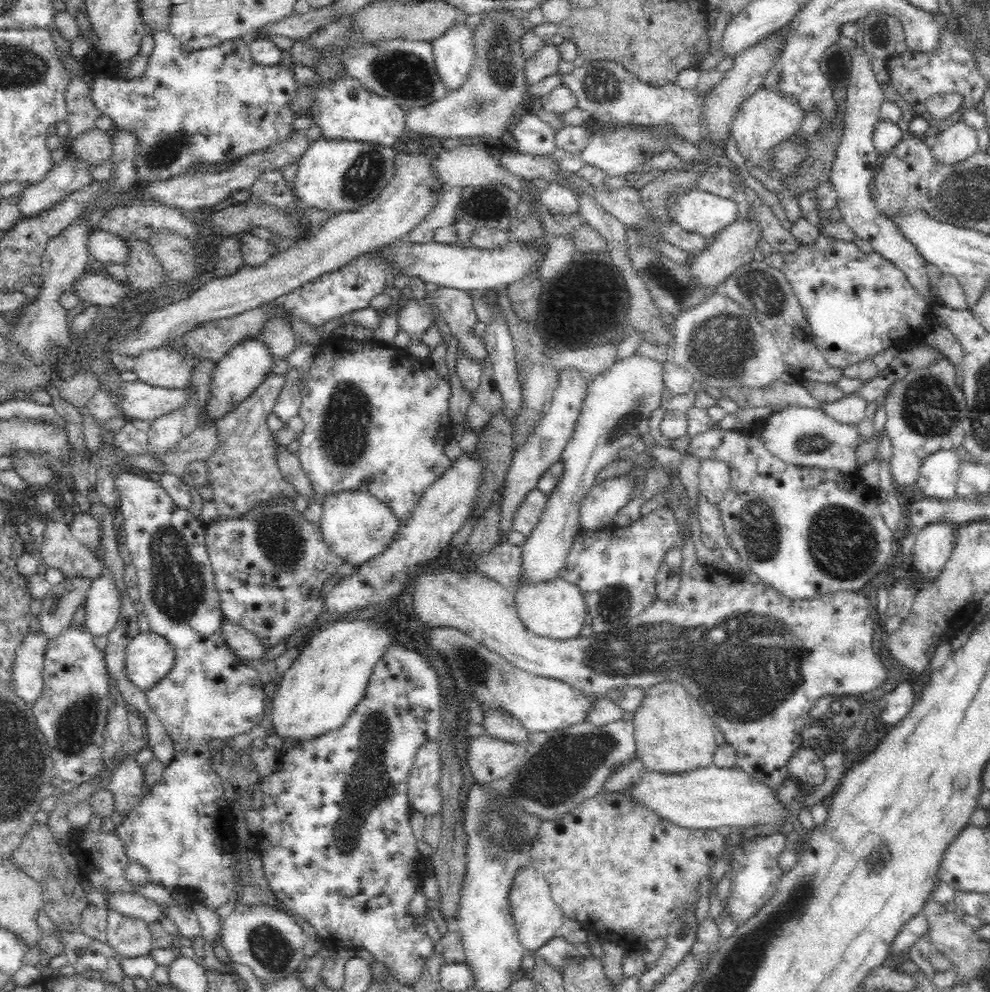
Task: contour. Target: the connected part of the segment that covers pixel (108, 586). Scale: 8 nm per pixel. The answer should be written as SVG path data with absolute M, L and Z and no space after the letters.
M102 574L100 578L93 579L84 604L85 624L84 629L92 637L108 634L120 615L120 599L114 590L113 582Z

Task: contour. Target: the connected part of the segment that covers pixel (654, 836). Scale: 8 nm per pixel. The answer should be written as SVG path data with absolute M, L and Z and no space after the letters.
M604 791L597 794L596 797L590 798L584 803L568 812L563 818L557 820L541 822L538 826L538 834L534 836L534 840L528 846L528 858L530 864L536 868L545 877L549 890L551 891L552 898L556 904L562 909L564 918L568 917L572 920L580 922L582 928L588 934L596 937L600 943L612 942L615 946L626 949L628 952L641 953L644 950L644 943L646 941L654 941L656 939L664 939L668 934L667 930L670 923L688 906L692 903L698 902L699 893L698 886L700 880L707 877L711 869L716 865L717 861L722 858L723 851L726 848L726 840L717 831L709 829L682 829L664 819L658 819L654 813L644 811L642 807L636 807L632 801L628 801L626 797L622 797L617 792Z

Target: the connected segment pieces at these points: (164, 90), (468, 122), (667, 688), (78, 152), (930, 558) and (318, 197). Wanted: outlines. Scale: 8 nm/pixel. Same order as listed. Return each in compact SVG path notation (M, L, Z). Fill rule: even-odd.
M169 29L151 30L149 33L154 37L154 48L151 53L147 54L146 70L144 69L139 77L131 80L122 80L118 77L104 78L100 76L92 79L87 86L87 94L89 94L89 101L93 104L93 108L100 115L107 116L110 120L113 120L114 125L122 129L124 133L130 135L133 132L135 134L137 143L133 154L133 168L135 168L138 182L145 180L158 182L183 176L186 172L194 173L196 170L190 169L194 164L198 166L198 164L216 164L216 162L235 162L248 154L256 154L256 152L262 152L262 150L272 150L272 148L276 148L276 144L280 144L280 142L284 142L286 138L290 137L291 132L294 131L292 128L293 119L296 118L294 109L290 107L290 102L296 98L299 83L294 79L294 75L285 61L270 66L257 63L251 57L247 37L236 37L235 39L221 42L219 45L204 47L200 50L188 50L169 32Z
M496 7L484 11L482 20L471 28L472 60L466 82L440 100L410 108L404 113L405 132L450 144L484 137L498 139L507 133L520 113L518 106L527 91L522 52L524 34L526 26L519 9Z
M666 679L657 683L652 683L644 688L644 696L640 706L634 711L632 718L633 734L635 735L635 745L637 746L637 756L643 764L644 769L654 771L685 771L710 766L712 753L717 747L714 738L714 729L717 727L711 716L705 711L704 705L694 696L684 683L676 679Z
M91 129L73 140L71 155L87 166L103 166L111 159L112 146L108 132Z
M944 522L930 524L916 532L911 551L912 566L920 574L922 582L932 582L940 576L946 561L955 547L956 526Z
M319 137L306 147L298 159L293 188L295 197L303 208L315 208L330 215L352 212L374 202L393 175L396 152L392 148Z

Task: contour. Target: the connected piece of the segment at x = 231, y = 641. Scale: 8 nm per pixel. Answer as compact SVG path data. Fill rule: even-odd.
M225 618L222 633L228 646L232 647L240 658L249 661L262 660L270 650L254 632L246 630L242 625L230 624Z

